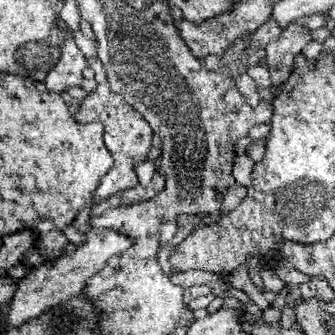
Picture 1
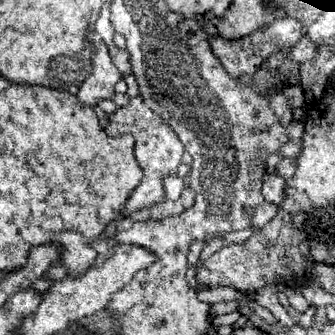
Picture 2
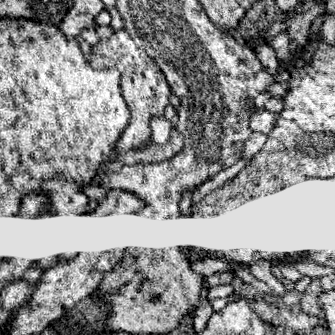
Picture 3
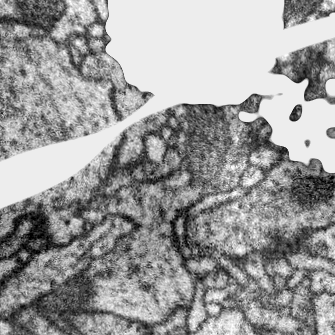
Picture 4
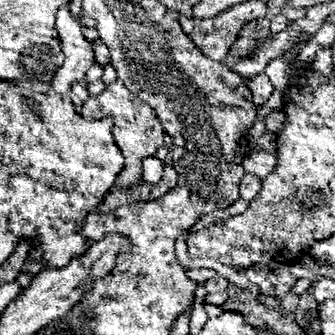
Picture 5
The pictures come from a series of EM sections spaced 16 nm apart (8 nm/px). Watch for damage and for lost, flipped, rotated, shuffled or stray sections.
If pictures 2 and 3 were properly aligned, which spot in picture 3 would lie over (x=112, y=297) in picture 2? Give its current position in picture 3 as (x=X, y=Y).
(x=105, y=276)

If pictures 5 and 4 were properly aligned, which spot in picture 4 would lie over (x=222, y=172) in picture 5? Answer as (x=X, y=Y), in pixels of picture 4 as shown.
(x=227, y=162)

